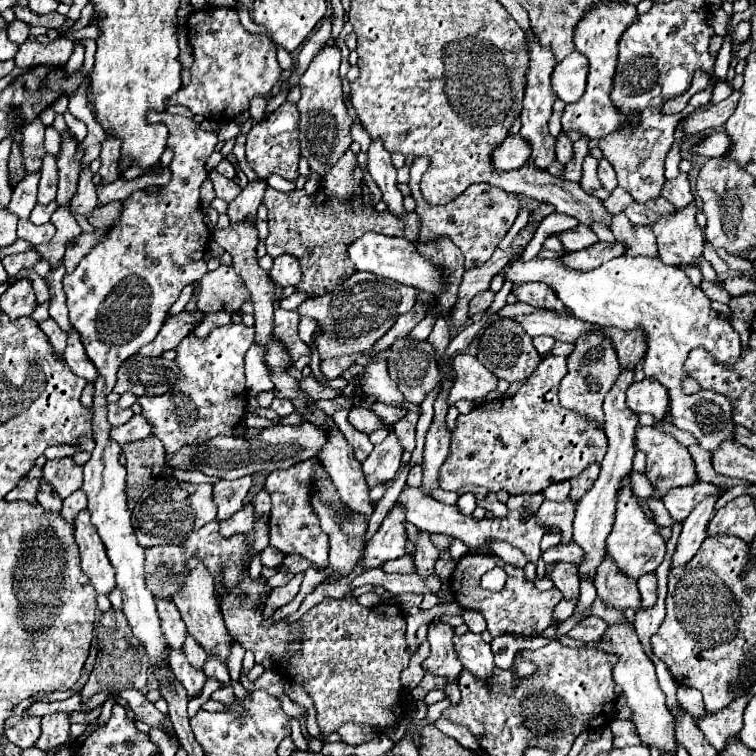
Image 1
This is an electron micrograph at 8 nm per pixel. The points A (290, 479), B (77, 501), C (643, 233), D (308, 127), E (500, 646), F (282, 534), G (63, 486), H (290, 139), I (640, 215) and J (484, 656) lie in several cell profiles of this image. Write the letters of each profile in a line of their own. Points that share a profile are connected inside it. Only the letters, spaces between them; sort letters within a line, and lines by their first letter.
A F
B
C
D
E
G
H
I
J

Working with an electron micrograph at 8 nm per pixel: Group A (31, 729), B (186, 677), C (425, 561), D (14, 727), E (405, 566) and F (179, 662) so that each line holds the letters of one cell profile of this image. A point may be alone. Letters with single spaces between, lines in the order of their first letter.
A D
B F
C
E

